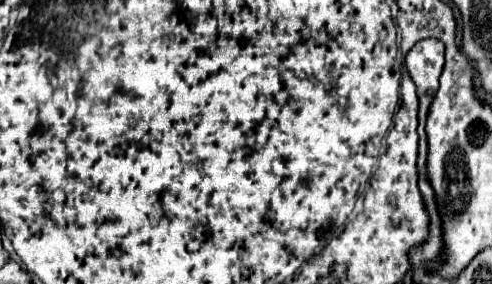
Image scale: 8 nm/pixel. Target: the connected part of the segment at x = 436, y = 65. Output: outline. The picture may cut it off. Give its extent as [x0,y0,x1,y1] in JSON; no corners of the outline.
[405,39,445,121]

